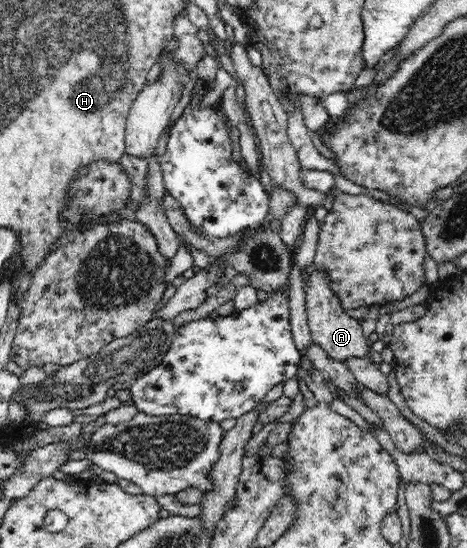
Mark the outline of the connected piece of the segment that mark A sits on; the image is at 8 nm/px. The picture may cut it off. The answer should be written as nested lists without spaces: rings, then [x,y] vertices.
[[[318,270],[312,272],[312,278],[306,290],[305,305],[312,340],[328,354],[330,360],[345,364],[350,358],[370,356],[371,343],[368,338],[364,337],[361,321],[355,320],[344,311],[345,308],[340,304],[338,296],[331,290],[323,272],[318,272]]]

